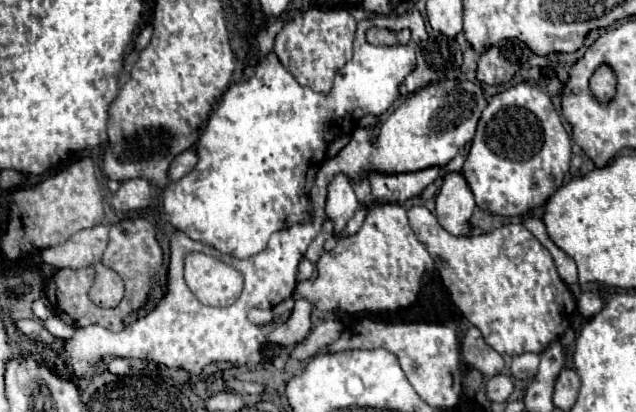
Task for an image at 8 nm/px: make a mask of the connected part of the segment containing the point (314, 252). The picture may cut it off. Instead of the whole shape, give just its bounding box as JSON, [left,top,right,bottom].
[306,221,332,261]

